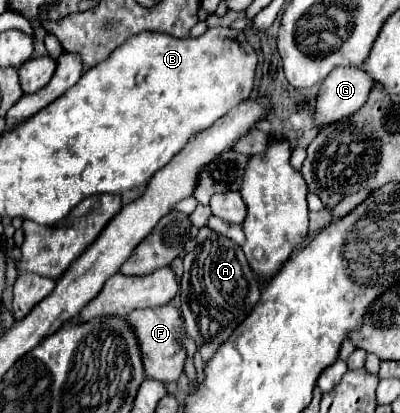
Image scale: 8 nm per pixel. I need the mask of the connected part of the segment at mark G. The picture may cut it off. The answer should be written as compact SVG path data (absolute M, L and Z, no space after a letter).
M336 67L324 79L316 103L316 123L328 125L358 111L374 87L372 77L362 67Z

